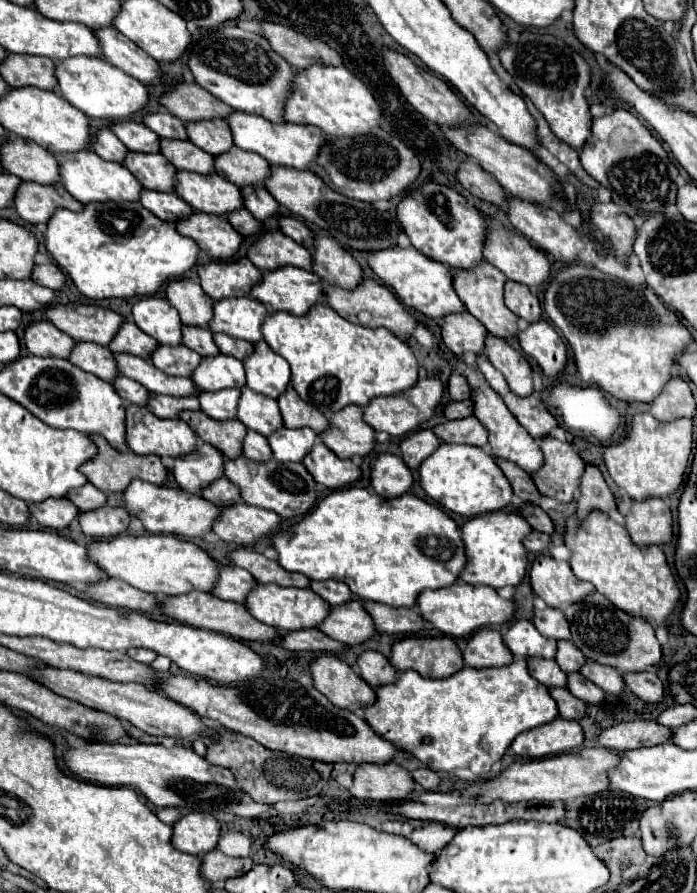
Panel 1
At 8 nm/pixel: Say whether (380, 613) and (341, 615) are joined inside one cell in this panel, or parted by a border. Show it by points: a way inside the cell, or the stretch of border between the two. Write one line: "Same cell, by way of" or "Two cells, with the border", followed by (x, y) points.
Two cells, with the border (353, 599), (361, 602), (361, 607), (368, 612), (369, 619), (373, 620), (373, 627), (378, 633)

